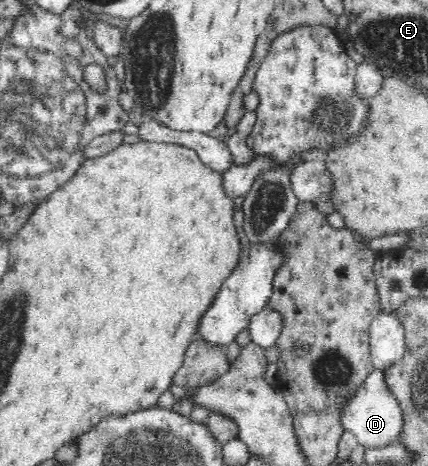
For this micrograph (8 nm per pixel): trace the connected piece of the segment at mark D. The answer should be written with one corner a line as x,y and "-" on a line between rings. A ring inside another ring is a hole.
375,369
365,378
356,393
342,406
339,422
345,431
352,432
359,444
367,449
381,449
397,441
402,428
402,411
384,382
383,371

